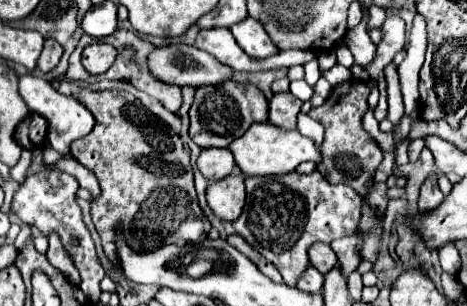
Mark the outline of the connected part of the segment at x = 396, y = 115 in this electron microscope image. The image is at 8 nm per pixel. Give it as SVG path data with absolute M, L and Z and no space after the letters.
M395 63L387 65L387 93L389 93L389 115L387 119L397 125L403 117L403 95L399 87L399 73Z

